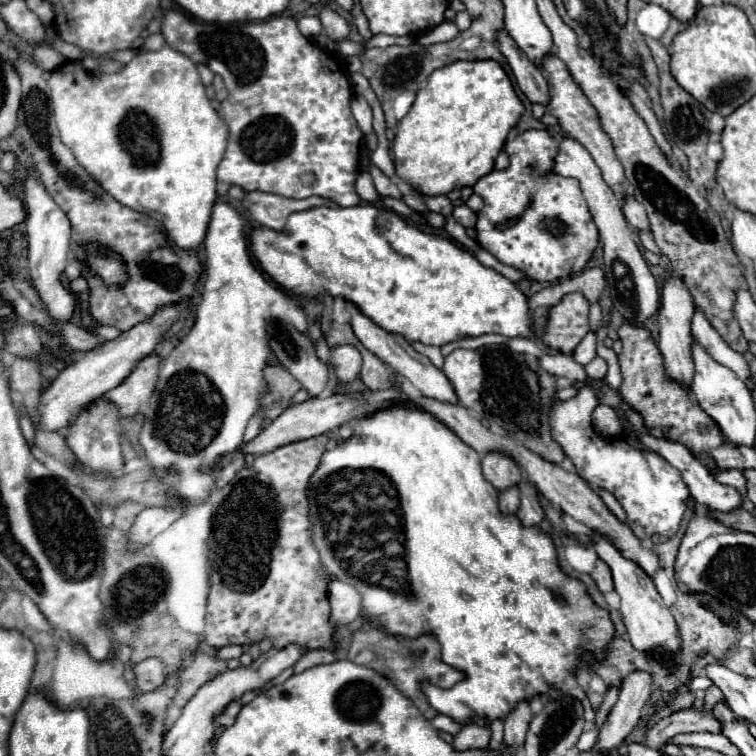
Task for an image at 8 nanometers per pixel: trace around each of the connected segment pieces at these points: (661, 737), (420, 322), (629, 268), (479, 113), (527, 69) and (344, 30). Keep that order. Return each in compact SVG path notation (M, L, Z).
M709 686L705 690L705 706L679 710L663 718L647 730L645 744L659 750L667 738L681 732L721 732L721 722L713 714L717 702L725 702L725 696L721 690L717 690L717 686Z
M375 206L351 208L311 208L293 212L285 232L255 228L247 234L249 250L259 268L277 284L293 294L321 296L329 292L333 298L351 300L383 330L405 336L409 342L443 346L467 336L501 334L505 338L527 338L531 314L527 296L503 274L483 266L473 254L455 246L451 240L437 234L427 234L409 224L399 214Z
M565 138L559 146L559 154L555 156L553 170L561 176L577 178L583 190L583 196L587 198L591 216L599 228L599 236L603 240L603 258L605 258L605 278L607 288L613 300L613 308L621 314L621 318L629 324L641 324L647 322L651 316L659 312L661 306L661 292L657 286L655 276L651 274L635 238L633 232L627 228L625 216L621 214L621 202L613 194L613 190L607 186L607 182L601 178L601 170L593 162L591 154L573 138Z
M457 60L443 68L437 68L429 76L427 84L417 90L413 108L399 122L393 142L397 176L409 182L417 192L427 196L447 194L459 186L473 186L477 178L493 170L495 158L503 150L507 134L519 122L523 110L523 102L515 94L507 72L495 60Z
M505 30L499 32L499 48L505 54L511 72L517 80L517 86L521 88L521 92L533 102L533 104L541 104L547 106L549 104L549 84L543 76L543 72L525 58L523 50L509 38L509 34L505 34Z
M323 4L323 6L321 6L319 20L321 20L321 24L323 24L325 34L327 34L331 40L339 42L339 40L345 40L345 38L349 36L349 24L347 24L347 20L345 20L341 14L337 14L329 4Z

